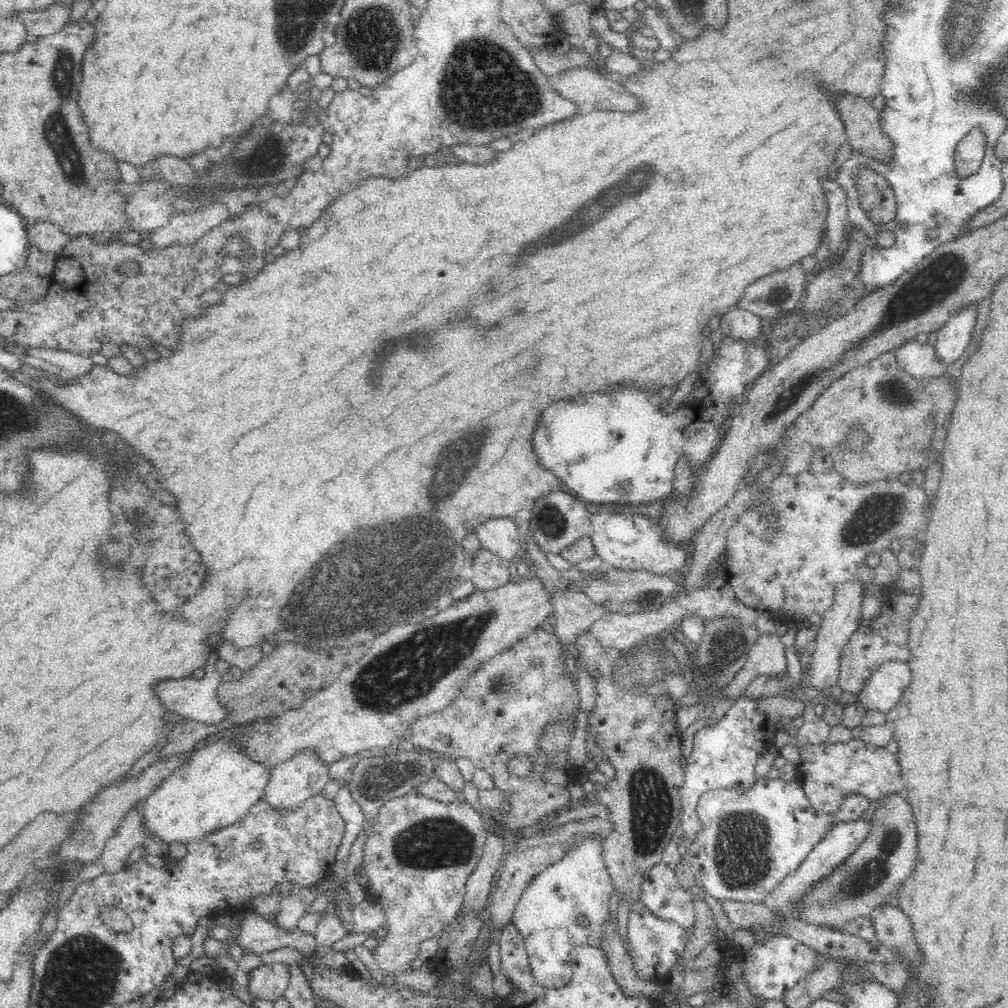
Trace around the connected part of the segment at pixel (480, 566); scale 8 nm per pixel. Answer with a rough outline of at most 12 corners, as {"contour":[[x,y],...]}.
{"contour":[[478,549],[471,580],[476,590],[510,583],[508,563]]}

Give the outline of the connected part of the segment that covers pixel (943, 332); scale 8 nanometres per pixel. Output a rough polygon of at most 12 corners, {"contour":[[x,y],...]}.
{"contour":[[972,303],[935,332],[938,359],[949,365],[972,345]]}

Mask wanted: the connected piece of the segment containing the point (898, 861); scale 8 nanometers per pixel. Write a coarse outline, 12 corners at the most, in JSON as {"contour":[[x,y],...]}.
{"contour":[[904,793],[880,799],[861,845],[798,901],[843,927],[897,894],[916,864]]}

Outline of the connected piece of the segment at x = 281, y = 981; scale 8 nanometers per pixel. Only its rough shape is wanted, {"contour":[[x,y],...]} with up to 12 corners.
{"contour":[[260,965],[248,980],[252,998],[272,1002],[290,984],[289,965]]}

